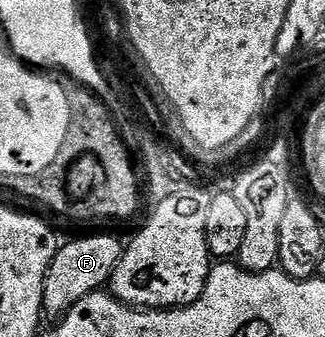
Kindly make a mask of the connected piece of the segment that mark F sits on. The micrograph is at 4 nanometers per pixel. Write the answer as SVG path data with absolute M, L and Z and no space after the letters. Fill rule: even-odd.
M90 234L87 238L74 238L70 243L59 245L56 256L48 268L48 276L44 280L44 304L43 311L47 315L65 315L66 311L72 309L75 304L84 296L101 291L114 275L114 270L118 267L118 261L122 259L124 242L118 238L113 238L110 234Z

